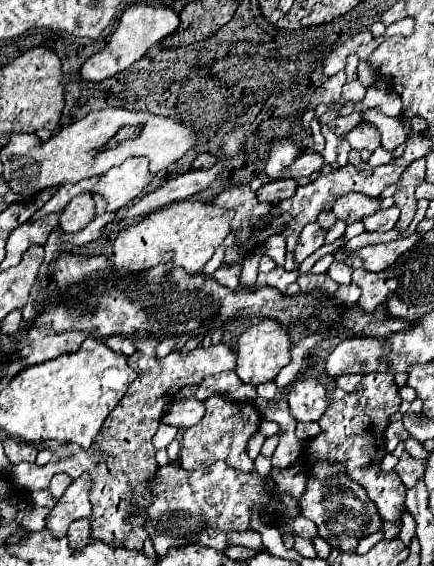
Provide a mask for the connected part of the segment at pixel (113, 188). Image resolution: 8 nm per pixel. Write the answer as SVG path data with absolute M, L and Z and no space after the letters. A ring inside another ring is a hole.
M131 156L121 166L107 170L93 192L101 194L107 200L109 212L117 212L133 198L141 196L151 182L153 174L149 172L149 160L141 156Z

